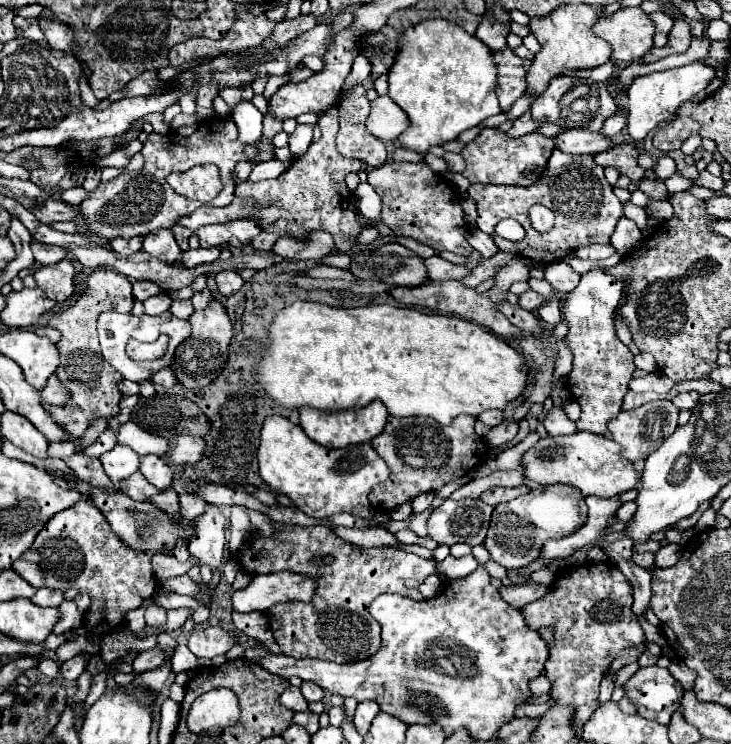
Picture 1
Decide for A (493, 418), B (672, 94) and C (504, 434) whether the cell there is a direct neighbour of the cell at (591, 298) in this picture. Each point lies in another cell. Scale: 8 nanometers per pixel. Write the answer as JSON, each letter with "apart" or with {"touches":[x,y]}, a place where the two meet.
{"A":"apart","B":"apart","C":"apart"}

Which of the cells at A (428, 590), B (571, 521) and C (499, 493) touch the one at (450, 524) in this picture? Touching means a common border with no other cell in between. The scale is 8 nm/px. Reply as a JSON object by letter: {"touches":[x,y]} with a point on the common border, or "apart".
{"A":"apart","B":{"touches":[488,525]},"C":{"touches":[485,502]}}

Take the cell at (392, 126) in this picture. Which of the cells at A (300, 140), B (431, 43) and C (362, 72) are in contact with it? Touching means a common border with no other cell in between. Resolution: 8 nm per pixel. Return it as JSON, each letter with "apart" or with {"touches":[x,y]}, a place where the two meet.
{"A":"apart","B":{"touches":[402,110]},"C":"apart"}

